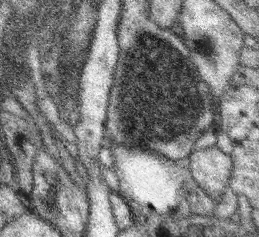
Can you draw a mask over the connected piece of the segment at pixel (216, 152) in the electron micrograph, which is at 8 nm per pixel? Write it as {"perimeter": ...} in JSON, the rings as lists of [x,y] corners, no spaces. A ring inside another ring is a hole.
{"perimeter":[[[200,146],[188,155],[188,170],[193,181],[210,198],[219,199],[230,178],[230,154],[212,146]]]}

